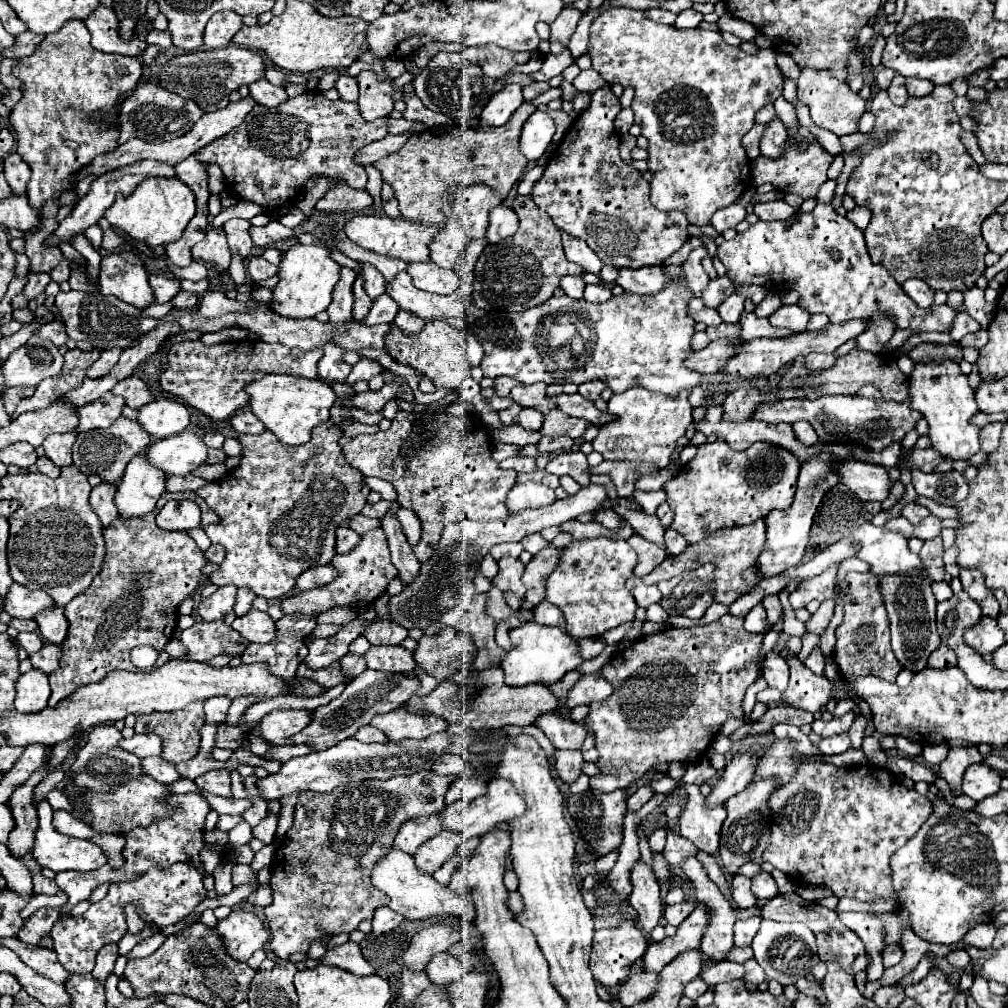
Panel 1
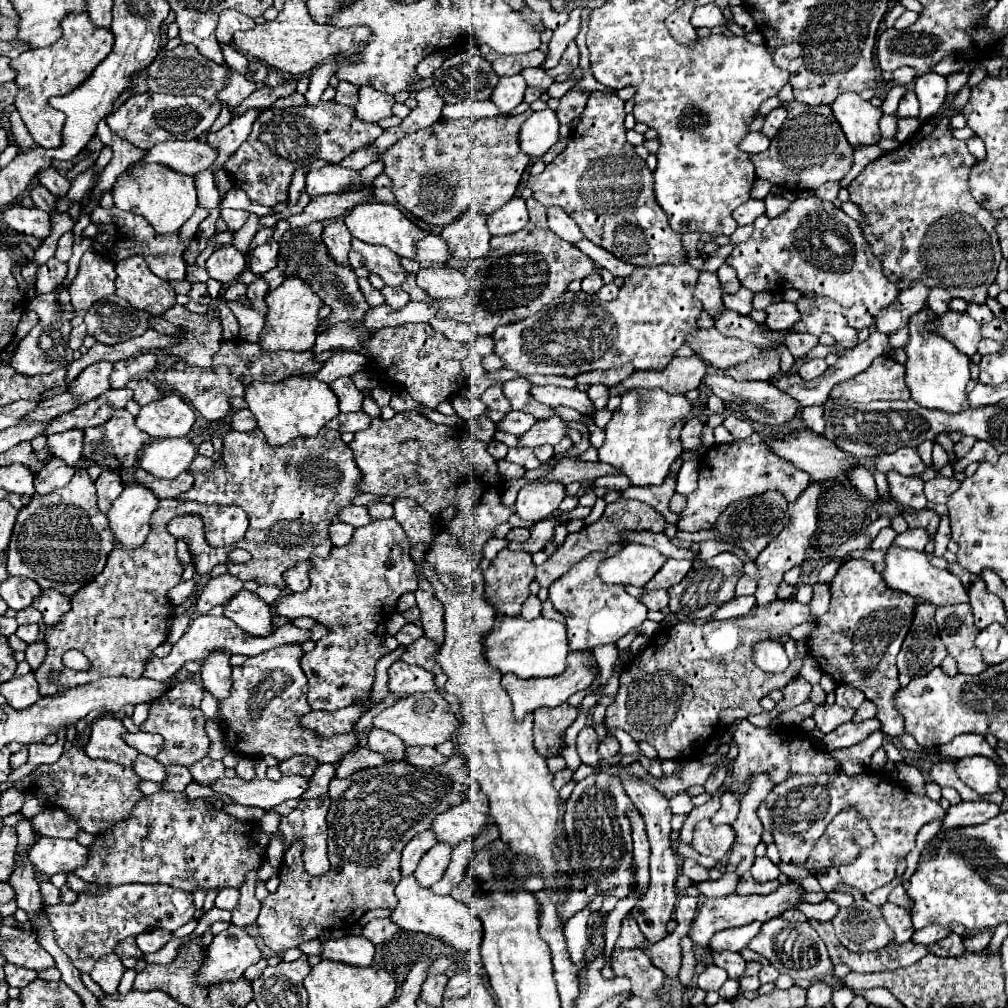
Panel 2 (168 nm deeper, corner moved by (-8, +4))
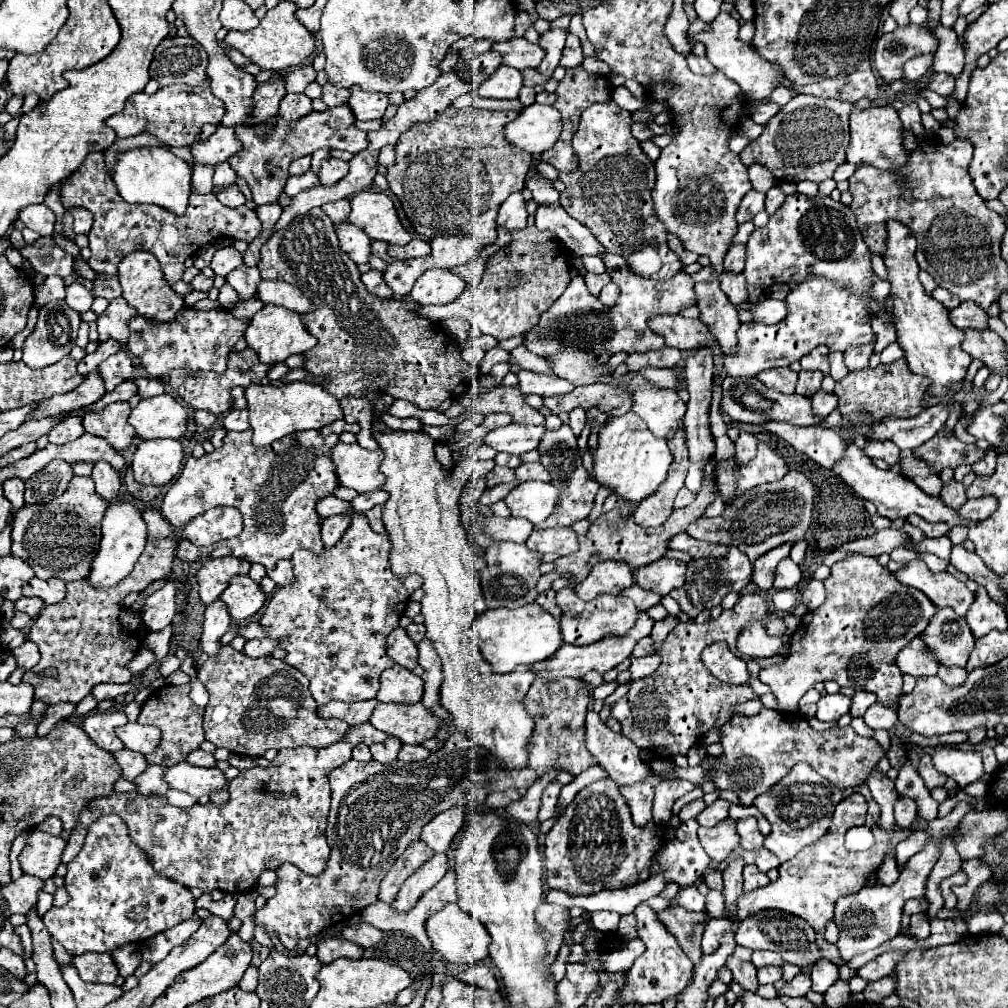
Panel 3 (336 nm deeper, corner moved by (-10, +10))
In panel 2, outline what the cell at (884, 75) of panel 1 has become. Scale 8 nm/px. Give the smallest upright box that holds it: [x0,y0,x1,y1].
[893,67,917,85]

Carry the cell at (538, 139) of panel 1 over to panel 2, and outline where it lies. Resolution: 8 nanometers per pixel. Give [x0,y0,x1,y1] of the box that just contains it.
[519,109,559,157]

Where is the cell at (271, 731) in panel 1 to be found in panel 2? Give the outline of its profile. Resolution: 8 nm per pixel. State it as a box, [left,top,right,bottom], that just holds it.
[301,705,365,735]

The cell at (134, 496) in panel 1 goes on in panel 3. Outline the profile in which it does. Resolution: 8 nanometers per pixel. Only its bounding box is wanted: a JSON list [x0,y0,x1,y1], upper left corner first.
[87,501,147,587]

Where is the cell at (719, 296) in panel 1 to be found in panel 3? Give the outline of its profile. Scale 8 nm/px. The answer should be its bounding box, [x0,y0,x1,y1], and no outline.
[723,245,745,275]

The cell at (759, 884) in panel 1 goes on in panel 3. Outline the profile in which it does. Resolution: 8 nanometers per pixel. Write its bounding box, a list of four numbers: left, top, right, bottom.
[755,849,781,873]

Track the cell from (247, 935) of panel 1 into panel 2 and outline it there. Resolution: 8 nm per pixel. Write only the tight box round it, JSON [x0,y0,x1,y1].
[197,925,261,987]

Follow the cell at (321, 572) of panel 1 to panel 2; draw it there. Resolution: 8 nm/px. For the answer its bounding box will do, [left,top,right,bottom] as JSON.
[285,561,311,591]

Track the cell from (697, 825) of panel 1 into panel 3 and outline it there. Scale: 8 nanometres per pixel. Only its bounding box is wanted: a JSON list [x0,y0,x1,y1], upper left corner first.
[699,819,739,861]

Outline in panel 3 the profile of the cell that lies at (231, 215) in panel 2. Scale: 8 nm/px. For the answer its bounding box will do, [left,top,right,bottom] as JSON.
[217,185,245,209]

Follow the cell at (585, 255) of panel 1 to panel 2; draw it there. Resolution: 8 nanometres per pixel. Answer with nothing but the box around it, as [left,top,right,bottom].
[547,207,583,245]

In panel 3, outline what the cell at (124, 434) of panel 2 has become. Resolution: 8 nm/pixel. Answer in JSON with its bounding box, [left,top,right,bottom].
[83,403,137,451]

